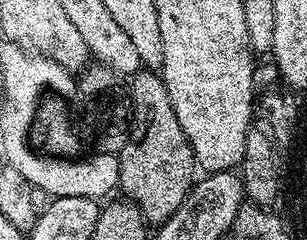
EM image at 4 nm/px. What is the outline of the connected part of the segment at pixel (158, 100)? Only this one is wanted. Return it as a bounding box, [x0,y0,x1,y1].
[120,67,194,223]

